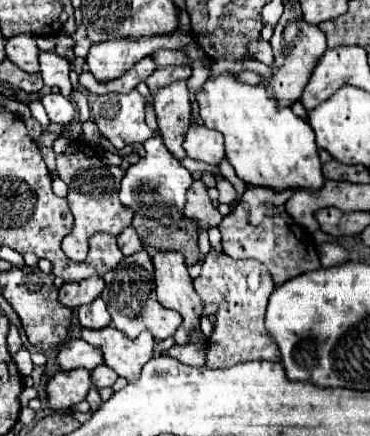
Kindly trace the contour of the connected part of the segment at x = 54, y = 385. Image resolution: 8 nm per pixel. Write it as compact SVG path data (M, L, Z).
M68 370L68 372L58 372L54 378L50 378L46 392L48 392L48 404L52 410L66 410L72 408L74 404L82 402L86 394L92 388L90 380L90 370Z

